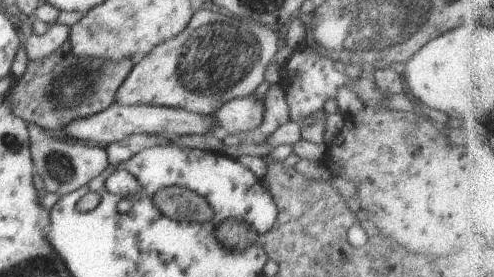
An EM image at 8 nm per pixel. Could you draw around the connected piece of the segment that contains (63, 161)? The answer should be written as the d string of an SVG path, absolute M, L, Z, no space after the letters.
M28 123L29 128L29 151L31 159L34 161L36 172L43 178L44 188L48 193L57 195L67 195L89 181L101 175L109 167L109 157L104 146L85 143L85 141L62 141L53 139L45 132L41 132L38 125Z

